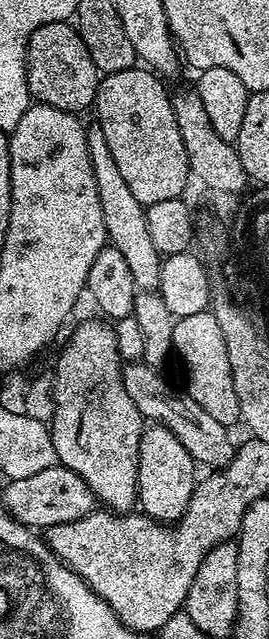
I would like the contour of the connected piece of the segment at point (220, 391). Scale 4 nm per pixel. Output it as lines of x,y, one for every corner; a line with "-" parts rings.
210,310
201,314
178,317
173,326
174,355
183,363
187,375
185,391
216,422
234,429
240,423
241,406
237,406
237,394
233,391
233,370
229,370
229,350
225,350
225,338
221,326

